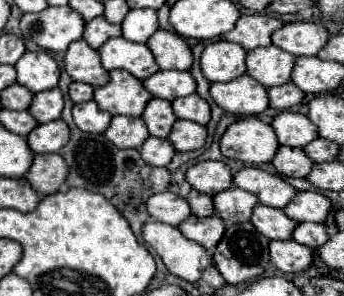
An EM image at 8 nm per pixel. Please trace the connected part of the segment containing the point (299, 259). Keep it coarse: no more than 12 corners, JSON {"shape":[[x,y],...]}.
{"shape":[[271,241],[271,263],[285,273],[311,265],[311,249],[297,241]]}

